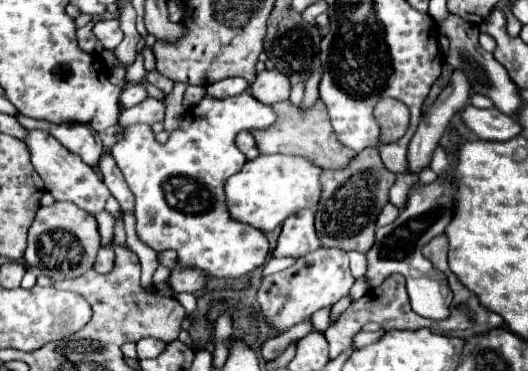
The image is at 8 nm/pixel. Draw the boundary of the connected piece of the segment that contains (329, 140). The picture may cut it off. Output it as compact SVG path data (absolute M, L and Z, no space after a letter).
M318 100L314 104L314 108L308 110L306 114L300 114L296 106L290 106L290 102L274 104L274 110L278 114L276 124L272 128L268 128L268 130L252 132L256 142L258 142L260 154L276 154L276 152L280 152L280 154L290 154L290 156L302 156L302 158L308 158L312 164L320 166L322 170L340 170L354 156L352 150L344 148L336 140L336 134L332 130L332 124L330 124L330 118L328 118L328 112L326 112L326 106L324 106L322 100Z

